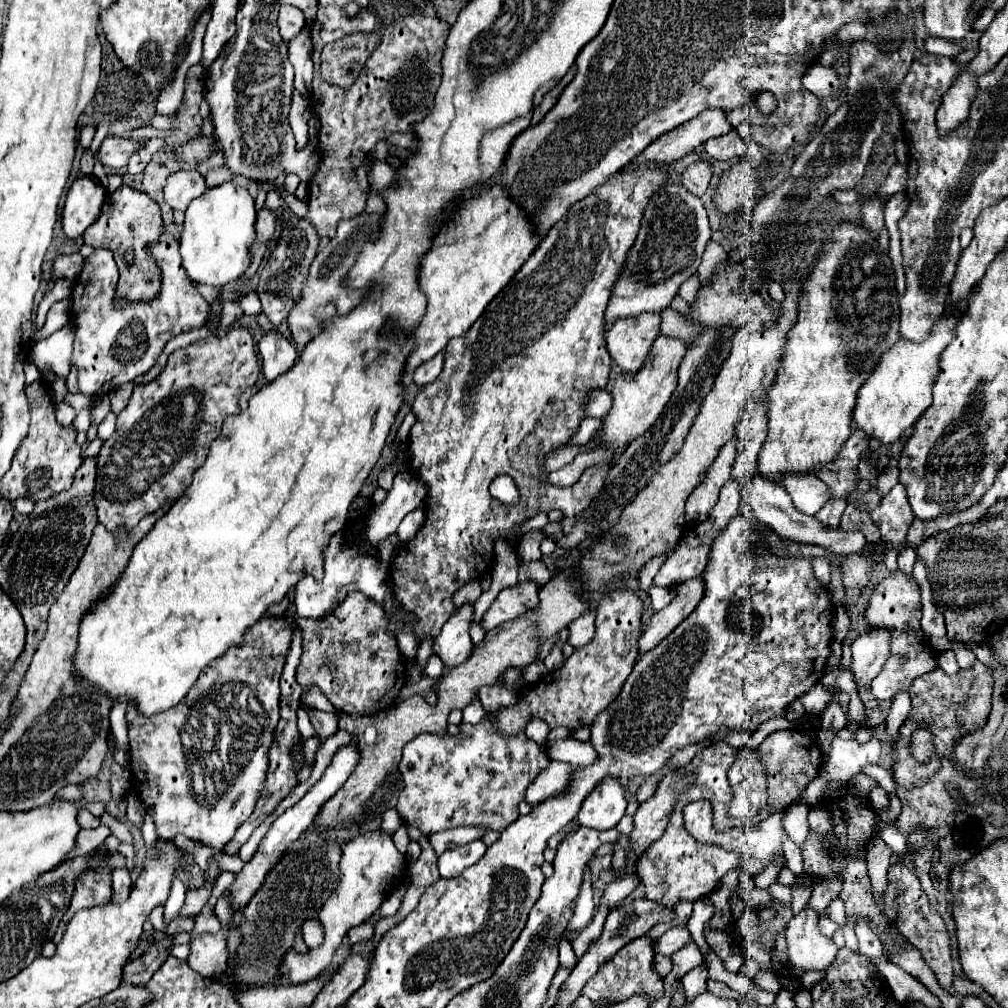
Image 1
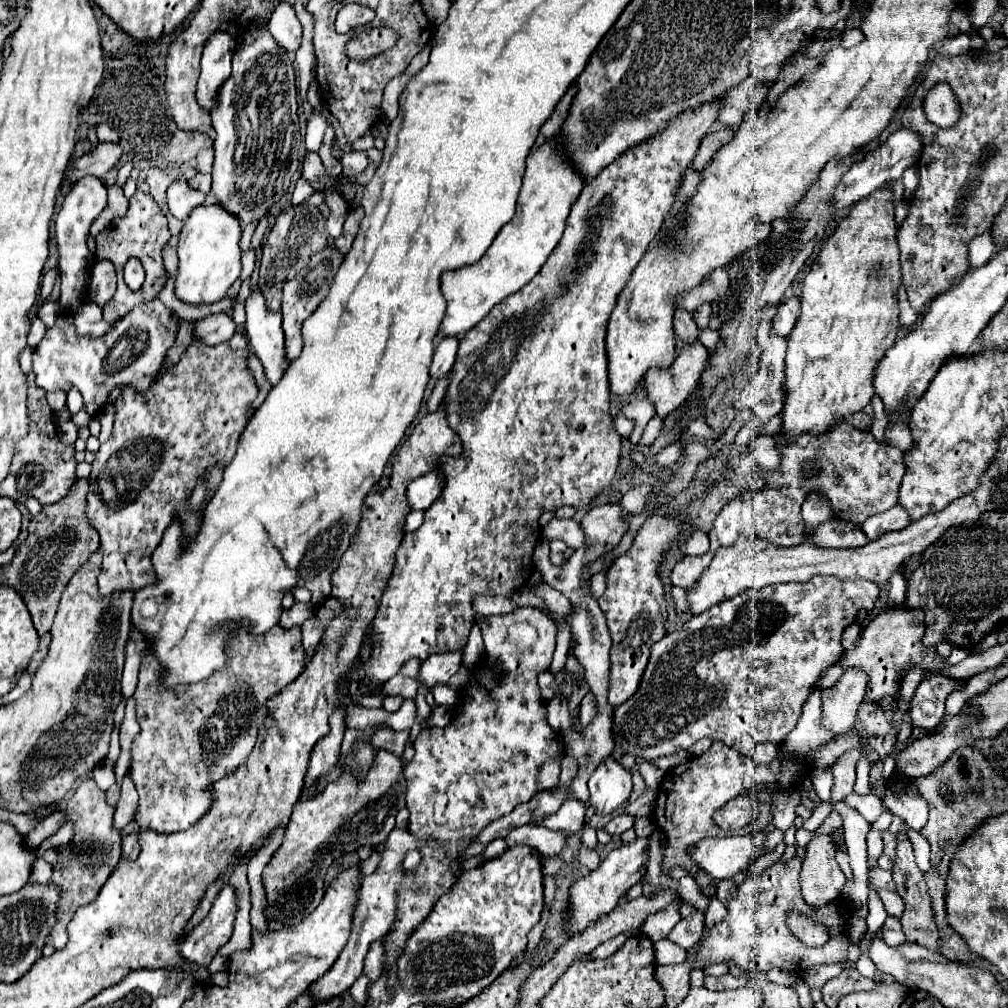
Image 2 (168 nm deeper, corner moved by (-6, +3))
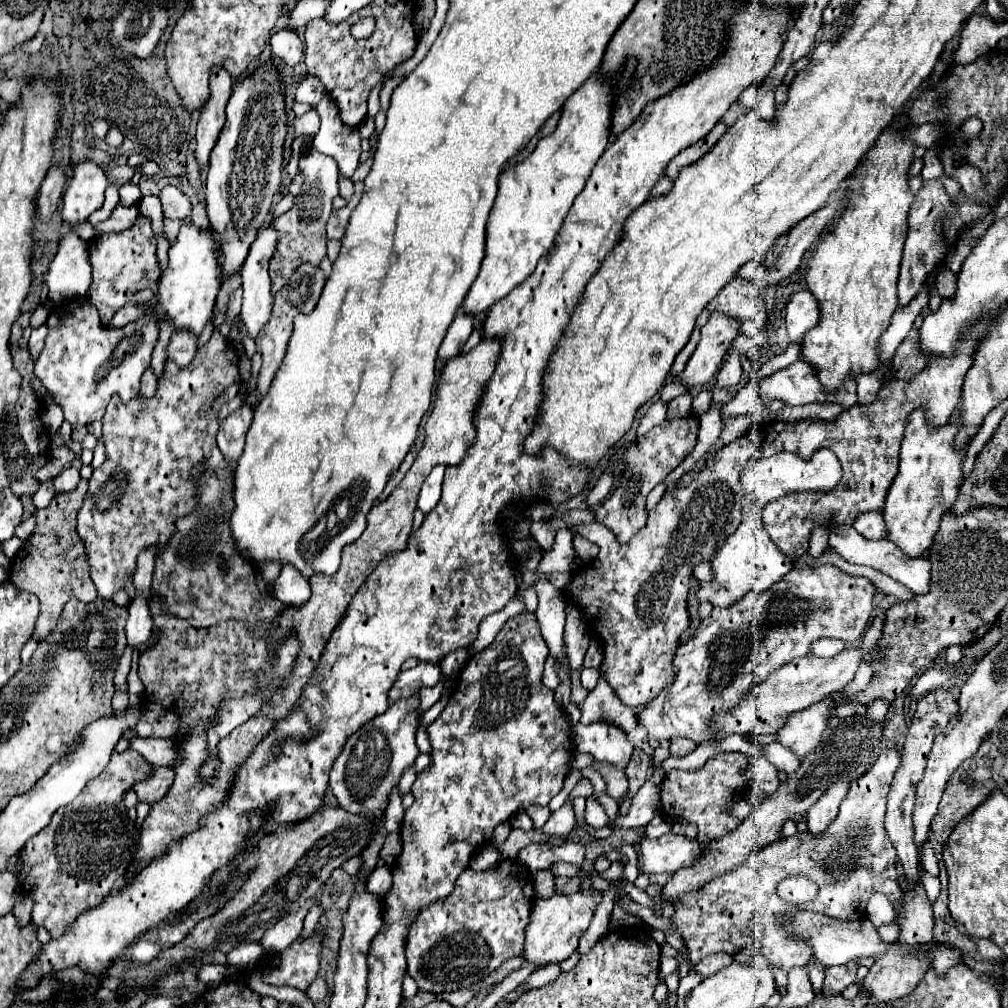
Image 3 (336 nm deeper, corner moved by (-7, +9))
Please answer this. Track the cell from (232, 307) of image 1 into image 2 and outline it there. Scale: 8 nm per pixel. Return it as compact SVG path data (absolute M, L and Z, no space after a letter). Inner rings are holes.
M224 312L206 316L206 318L196 320L192 324L194 324L194 330L192 330L194 340L200 340L200 342L204 342L208 346L216 346L220 342L230 340L234 330L236 330L232 318L228 314L224 314Z

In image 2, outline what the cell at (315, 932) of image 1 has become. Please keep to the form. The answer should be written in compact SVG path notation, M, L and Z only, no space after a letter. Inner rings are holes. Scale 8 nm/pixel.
M378 750L374 766L362 782L356 782L350 770L344 770L338 782L328 784L314 798L294 806L284 840L262 872L262 886L268 900L264 908L266 920L284 926L296 926L302 922L302 918L314 912L322 902L326 892L322 878L332 862L342 860L344 854L356 852L362 846L376 850L388 838L396 814L406 802L406 780L402 770L404 764L398 756Z

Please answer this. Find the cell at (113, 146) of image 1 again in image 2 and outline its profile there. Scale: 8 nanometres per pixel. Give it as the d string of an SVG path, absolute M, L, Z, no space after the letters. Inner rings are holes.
M98 144L92 152L76 158L68 166L68 170L64 174L64 182L72 182L74 184L84 176L104 178L104 174L118 164L120 156L122 156L120 144Z

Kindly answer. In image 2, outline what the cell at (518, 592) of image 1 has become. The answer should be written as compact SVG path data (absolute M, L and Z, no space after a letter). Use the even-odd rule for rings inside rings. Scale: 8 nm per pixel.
M518 608L506 616L482 616L480 630L486 646L482 658L482 668L474 672L476 686L466 686L460 690L460 698L452 712L452 722L446 728L426 728L418 734L414 742L414 760L404 766L406 776L406 806L410 810L408 830L420 840L422 862L404 874L396 890L396 918L384 938L384 972L388 974L388 992L394 992L398 982L396 962L402 954L410 934L426 920L440 896L448 894L456 882L462 868L464 850L478 838L478 834L494 820L510 814L518 804L528 802L534 794L558 788L562 738L546 722L546 708L538 688L538 674L548 670L556 644L554 622L536 608ZM490 674L490 676L488 676ZM426 840L438 842L438 846L426 844Z

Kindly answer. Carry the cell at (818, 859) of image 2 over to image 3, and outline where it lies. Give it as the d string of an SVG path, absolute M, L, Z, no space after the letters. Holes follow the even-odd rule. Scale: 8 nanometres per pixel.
M837 782L825 790L825 794L807 810L809 834L821 836L829 828L831 820L835 820L835 816L839 812L841 800L845 798L847 792L849 792L849 782Z

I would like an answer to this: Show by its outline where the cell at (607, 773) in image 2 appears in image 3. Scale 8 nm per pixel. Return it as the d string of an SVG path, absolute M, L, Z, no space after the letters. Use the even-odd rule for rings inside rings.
M605 722L589 726L579 724L575 728L575 744L579 752L589 752L597 762L611 764L619 770L627 770L633 754L625 732Z

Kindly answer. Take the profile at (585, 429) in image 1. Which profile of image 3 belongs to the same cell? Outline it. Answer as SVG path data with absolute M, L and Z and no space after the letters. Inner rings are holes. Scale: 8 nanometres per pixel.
M653 402L649 406L649 410L641 416L639 420L639 426L637 426L637 438L643 438L653 426L661 424L665 420L665 410L667 410L667 404L665 402Z

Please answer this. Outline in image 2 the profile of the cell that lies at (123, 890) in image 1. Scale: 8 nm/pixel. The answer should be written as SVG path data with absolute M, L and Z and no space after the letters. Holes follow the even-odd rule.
M130 834L122 840L122 854L124 858L136 858L140 854L140 836Z

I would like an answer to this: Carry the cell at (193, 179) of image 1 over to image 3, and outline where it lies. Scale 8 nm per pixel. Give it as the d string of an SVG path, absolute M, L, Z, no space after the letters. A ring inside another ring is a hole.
M173 184L165 186L161 190L159 198L163 204L163 216L179 218L179 220L185 220L191 216L191 200L177 186L173 186Z

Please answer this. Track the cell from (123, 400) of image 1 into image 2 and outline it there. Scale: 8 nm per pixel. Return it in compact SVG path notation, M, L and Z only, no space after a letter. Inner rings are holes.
M112 404L104 406L102 412L98 414L98 420L100 420L100 424L102 424L102 432L100 432L98 440L100 440L100 442L106 442L106 440L110 438L110 434L112 434L112 424L114 424L114 406L112 406Z

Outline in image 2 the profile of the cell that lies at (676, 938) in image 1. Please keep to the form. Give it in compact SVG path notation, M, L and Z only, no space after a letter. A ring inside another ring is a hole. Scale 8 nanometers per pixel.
M666 938L662 942L654 944L654 952L656 952L658 964L676 964L676 962L684 962L684 958L686 958L686 950Z

